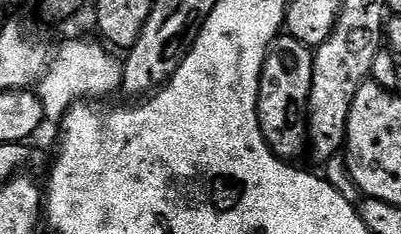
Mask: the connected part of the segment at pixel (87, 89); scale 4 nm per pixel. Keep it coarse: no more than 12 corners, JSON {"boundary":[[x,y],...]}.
{"boundary":[[66,41],[36,86],[47,122],[121,86],[105,44]]}

